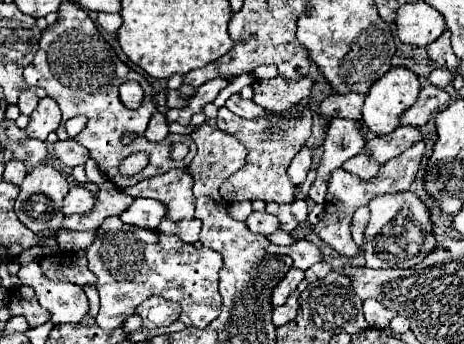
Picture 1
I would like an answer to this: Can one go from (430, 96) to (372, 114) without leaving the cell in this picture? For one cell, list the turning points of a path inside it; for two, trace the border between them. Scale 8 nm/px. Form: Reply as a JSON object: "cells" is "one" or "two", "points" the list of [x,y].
{"cells":"two","points":[[400,126],[400,116],[417,102],[424,84]]}

